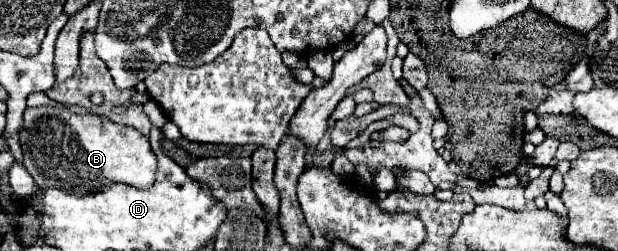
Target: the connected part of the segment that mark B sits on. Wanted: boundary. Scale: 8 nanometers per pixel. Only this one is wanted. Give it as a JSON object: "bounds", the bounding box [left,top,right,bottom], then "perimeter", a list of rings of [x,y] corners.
{"bounds":[19,105,157,195],"perimeter":[[[39,105],[27,107],[23,113],[23,127],[19,131],[19,143],[23,149],[23,165],[33,177],[37,187],[55,187],[71,191],[73,195],[87,195],[87,191],[99,191],[99,187],[107,187],[111,183],[127,183],[133,187],[151,187],[157,171],[157,157],[151,151],[147,137],[143,137],[137,129],[121,123],[113,123],[111,119],[97,113],[73,113],[69,109]]]}

